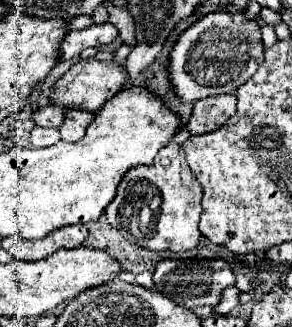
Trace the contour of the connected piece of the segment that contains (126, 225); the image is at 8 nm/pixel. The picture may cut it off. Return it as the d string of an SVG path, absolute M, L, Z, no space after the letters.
M175 142L163 146L151 166L135 166L119 184L117 196L107 206L105 216L113 228L117 228L125 240L149 250L185 252L199 242L199 214L201 214L201 190L199 182L187 166L183 148Z

